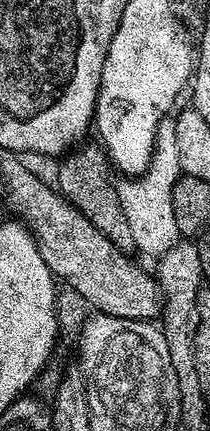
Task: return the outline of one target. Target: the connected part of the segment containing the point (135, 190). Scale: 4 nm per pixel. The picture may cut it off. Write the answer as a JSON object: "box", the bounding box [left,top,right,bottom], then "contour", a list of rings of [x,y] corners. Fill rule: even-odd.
{"box":[119,115,182,258],"contour":[[[172,115],[162,118],[157,127],[155,142],[153,143],[153,157],[148,168],[136,178],[126,179],[125,185],[120,185],[119,193],[123,213],[127,216],[128,225],[131,226],[131,235],[134,239],[133,247],[137,252],[141,251],[145,256],[160,258],[167,249],[178,243],[179,233],[175,226],[175,206],[173,205],[173,187],[177,185],[177,179],[182,176],[179,166],[179,149],[175,143],[175,119]]]}

